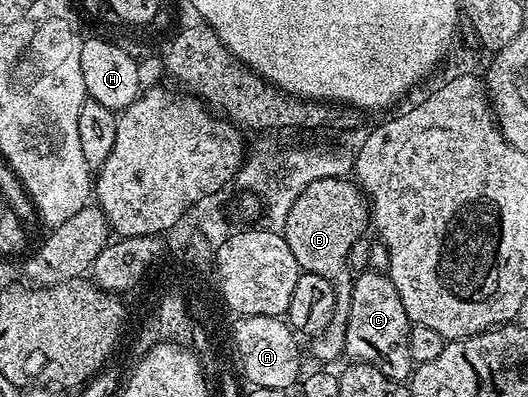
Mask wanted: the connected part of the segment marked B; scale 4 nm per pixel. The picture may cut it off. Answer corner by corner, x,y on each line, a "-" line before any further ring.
331,177
307,186
295,199
283,225
287,246
291,246
291,254
295,254
295,262
301,264
302,272
327,278
337,295
331,322
312,337
313,352
321,360
342,359
345,351
347,318
351,314
351,290
355,279
349,267
349,251
366,235
365,227
368,229
370,224
369,198
364,191
352,179

